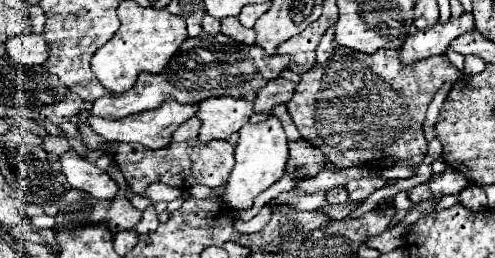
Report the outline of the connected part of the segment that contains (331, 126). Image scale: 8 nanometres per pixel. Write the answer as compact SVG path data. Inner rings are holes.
M334 27L326 31L318 49L316 49L316 65L308 73L302 73L302 81L296 85L294 97L286 103L288 113L298 127L300 135L308 139L312 145L320 147L324 155L336 167L358 167L368 165L376 169L392 167L398 161L410 161L410 165L418 167L428 153L428 141L424 137L424 117L430 101L434 99L436 91L446 81L456 81L462 71L452 67L446 55L434 55L416 65L402 65L398 55L400 51L380 49L372 55L356 53L352 49L344 49L336 45Z

